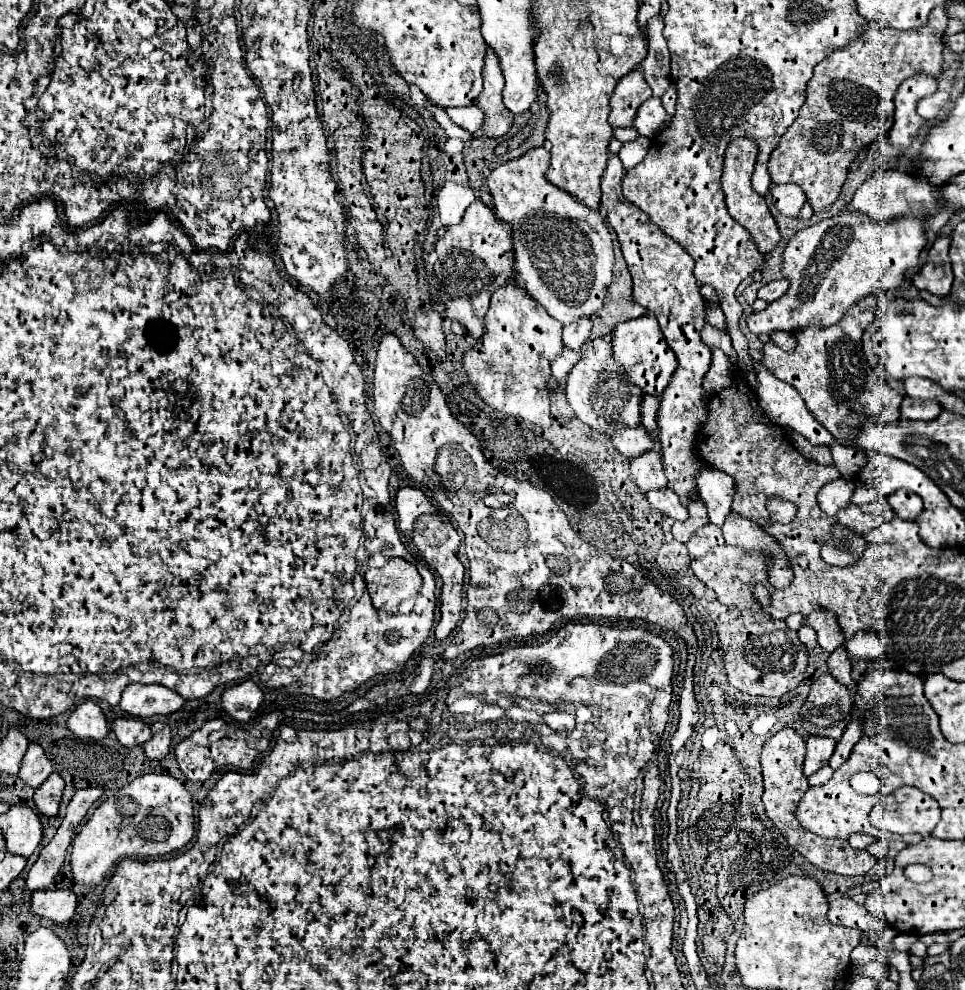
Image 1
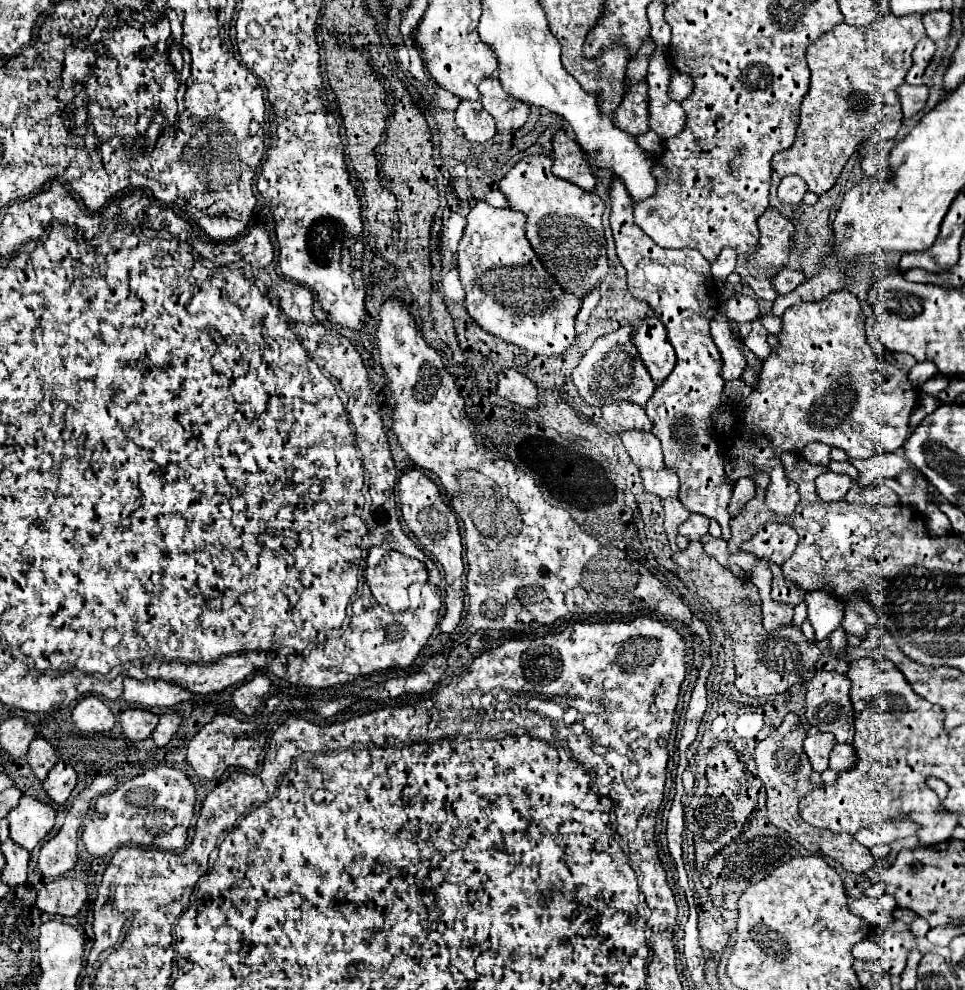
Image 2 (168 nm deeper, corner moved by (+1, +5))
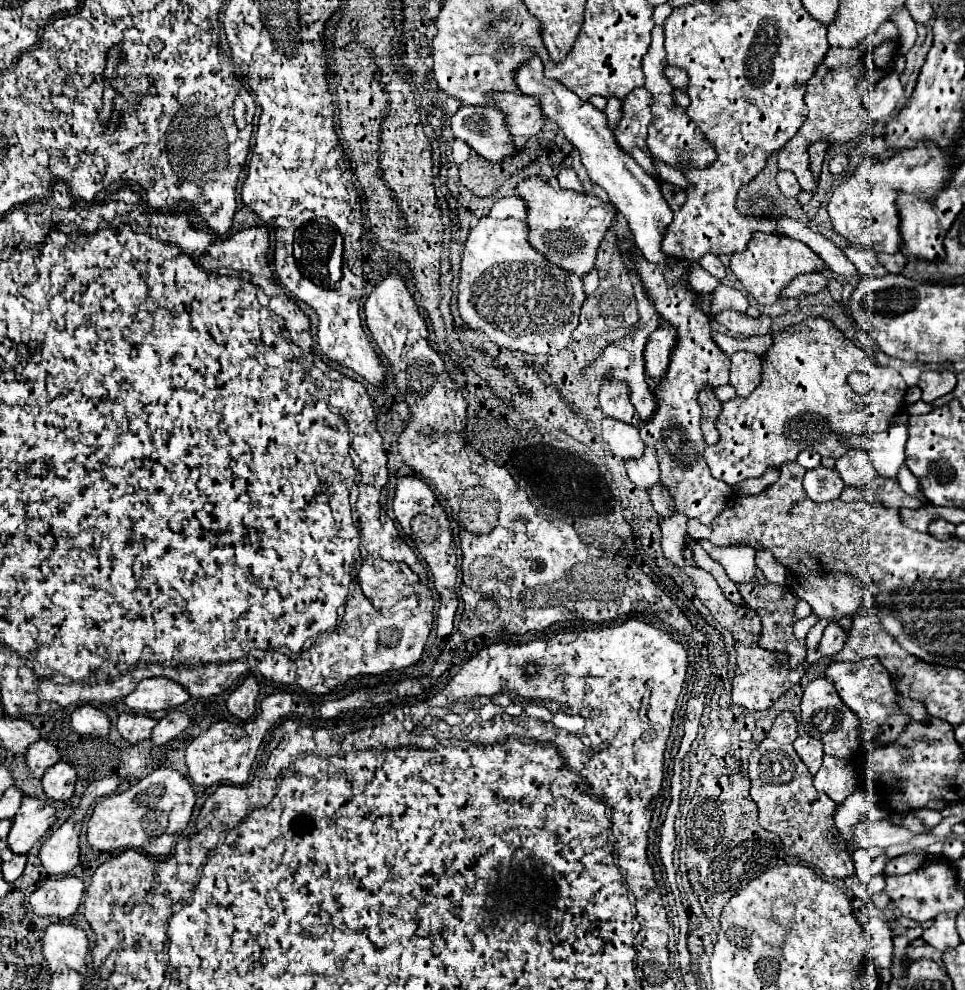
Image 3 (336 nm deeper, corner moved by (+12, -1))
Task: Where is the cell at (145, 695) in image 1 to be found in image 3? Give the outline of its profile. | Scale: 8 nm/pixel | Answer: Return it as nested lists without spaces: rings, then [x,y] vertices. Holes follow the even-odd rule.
[[[148,678],[138,684],[138,688],[124,698],[124,704],[134,712],[148,714],[156,710],[170,710],[184,704],[190,698],[188,690],[170,678]]]

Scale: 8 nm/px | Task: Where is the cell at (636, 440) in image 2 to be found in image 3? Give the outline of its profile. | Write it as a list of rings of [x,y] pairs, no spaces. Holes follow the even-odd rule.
[[[602,418],[602,438],[610,444],[614,456],[624,460],[640,458],[644,442],[638,434],[638,426],[626,426],[626,422],[614,422],[614,418]]]

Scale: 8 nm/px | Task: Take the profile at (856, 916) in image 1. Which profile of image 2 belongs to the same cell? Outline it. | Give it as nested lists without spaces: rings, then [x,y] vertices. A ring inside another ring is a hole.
[[[881,894],[879,898],[857,898],[847,904],[849,912],[855,916],[861,916],[873,926],[885,926],[889,920],[893,920],[893,912],[897,908],[893,896],[890,894]]]

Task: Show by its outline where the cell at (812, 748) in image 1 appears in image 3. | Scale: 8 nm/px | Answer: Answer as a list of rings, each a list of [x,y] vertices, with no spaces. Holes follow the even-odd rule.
[[[800,736],[796,742],[794,742],[794,748],[798,752],[798,756],[802,758],[802,762],[808,766],[810,774],[816,774],[820,764],[822,764],[822,742],[812,738],[812,736]]]

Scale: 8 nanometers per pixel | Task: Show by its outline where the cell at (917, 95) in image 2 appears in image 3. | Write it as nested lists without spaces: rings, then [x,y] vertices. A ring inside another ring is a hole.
[[[892,70],[864,96],[864,106],[872,120],[886,120],[894,114],[896,102],[902,96],[904,96],[904,88],[898,80],[898,72]]]

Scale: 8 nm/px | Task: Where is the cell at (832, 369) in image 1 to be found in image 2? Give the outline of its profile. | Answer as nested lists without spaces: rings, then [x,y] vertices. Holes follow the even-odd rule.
[[[847,290],[829,294],[815,304],[805,302],[785,310],[781,316],[783,332],[777,336],[779,348],[771,350],[769,358],[763,362],[759,386],[739,404],[739,412],[743,412],[739,416],[741,430],[747,440],[735,442],[733,450],[725,456],[725,470],[733,480],[749,476],[753,468],[767,472],[771,484],[765,494],[765,506],[775,514],[789,516],[799,504],[797,486],[787,480],[781,468],[781,452],[801,452],[807,442],[819,440],[845,450],[849,458],[871,458],[881,452],[895,452],[907,438],[909,414],[917,402],[917,390],[909,384],[907,372],[895,366],[885,366],[885,362],[873,354],[865,340],[865,319],[857,296]]]

